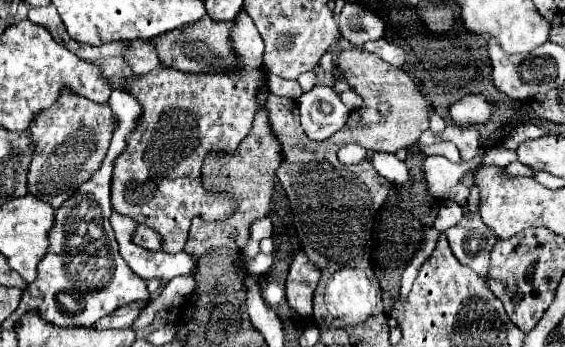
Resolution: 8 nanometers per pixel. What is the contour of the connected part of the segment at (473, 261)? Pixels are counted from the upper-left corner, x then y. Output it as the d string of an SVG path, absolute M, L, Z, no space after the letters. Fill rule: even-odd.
M472 187L468 205L472 205L472 215L464 217L458 225L446 229L446 239L450 243L456 259L476 271L480 277L486 277L490 265L490 247L498 241L496 235L482 223L474 205L478 205L478 187Z

